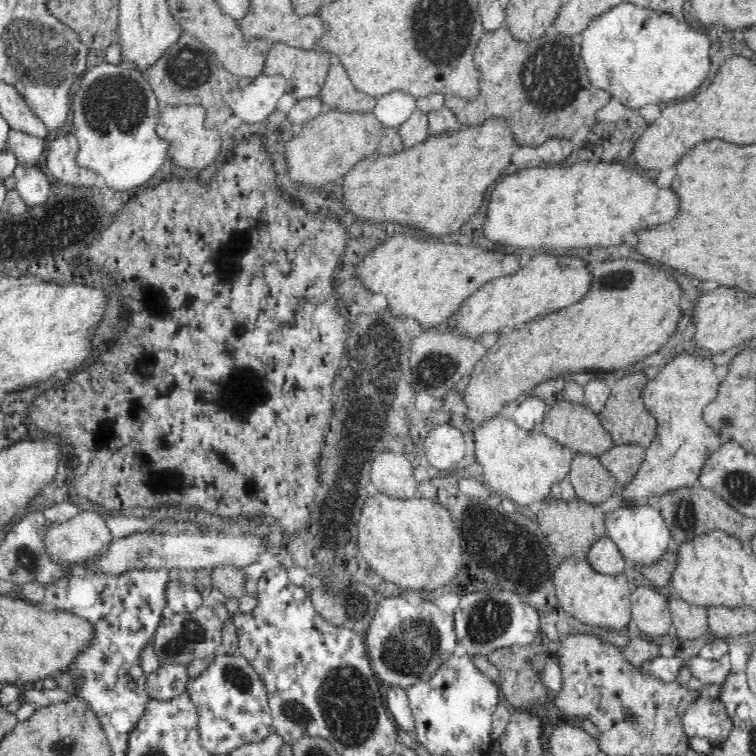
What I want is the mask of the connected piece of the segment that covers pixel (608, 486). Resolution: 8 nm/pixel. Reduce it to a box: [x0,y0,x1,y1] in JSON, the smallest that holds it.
[568,452,620,504]

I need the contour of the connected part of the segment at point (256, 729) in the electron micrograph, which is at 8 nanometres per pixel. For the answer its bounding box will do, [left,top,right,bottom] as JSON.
[185,653,273,754]

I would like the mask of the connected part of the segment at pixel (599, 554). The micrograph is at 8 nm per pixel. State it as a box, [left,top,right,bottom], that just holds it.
[586,536,628,575]

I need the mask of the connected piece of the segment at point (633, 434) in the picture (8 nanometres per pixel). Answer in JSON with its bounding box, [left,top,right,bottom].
[599,370,657,446]

